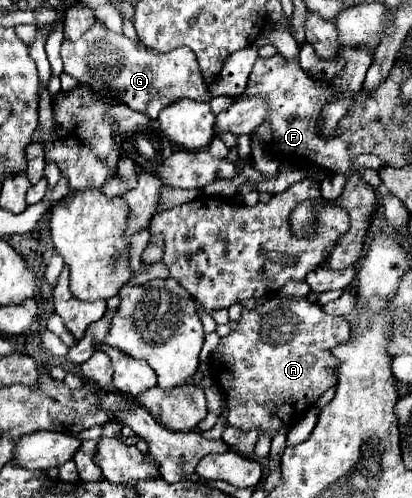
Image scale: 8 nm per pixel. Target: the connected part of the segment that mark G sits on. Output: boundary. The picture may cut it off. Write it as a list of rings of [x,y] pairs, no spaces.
[[[96,20],[94,26],[78,40],[64,40],[60,56],[64,62],[64,72],[76,78],[78,84],[90,86],[90,90],[98,94],[106,94],[106,90],[110,90],[114,98],[136,112],[144,112],[152,120],[158,118],[160,110],[182,98],[210,102],[208,86],[190,48],[176,48],[166,54],[156,52],[136,40],[108,30],[100,20]]]

